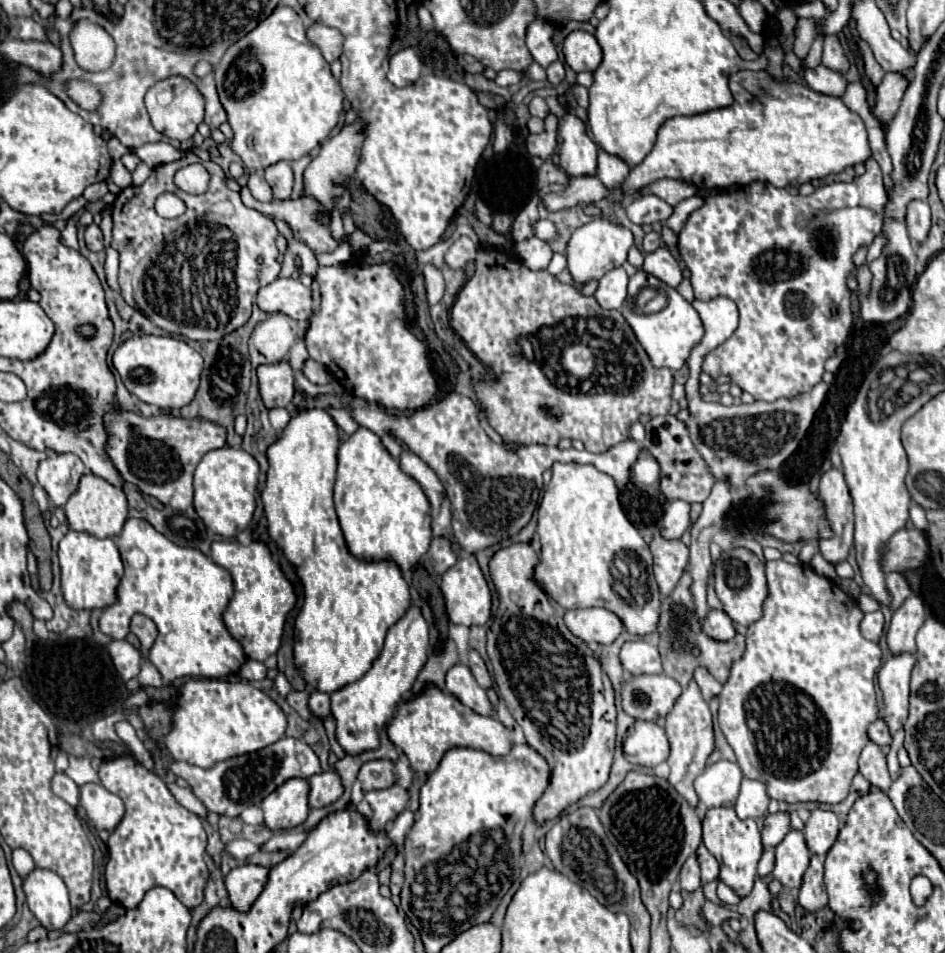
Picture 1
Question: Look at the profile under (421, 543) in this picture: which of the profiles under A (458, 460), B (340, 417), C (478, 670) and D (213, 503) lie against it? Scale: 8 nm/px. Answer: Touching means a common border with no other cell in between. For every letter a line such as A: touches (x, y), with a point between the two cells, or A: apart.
A: touches (371, 430)
B: touches (354, 431)
C: apart
D: apart

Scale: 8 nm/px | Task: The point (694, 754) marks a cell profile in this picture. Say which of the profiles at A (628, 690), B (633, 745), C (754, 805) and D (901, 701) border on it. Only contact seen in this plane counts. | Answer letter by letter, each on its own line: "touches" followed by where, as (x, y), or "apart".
A: touches (673, 704)
B: touches (668, 742)
C: apart
D: apart

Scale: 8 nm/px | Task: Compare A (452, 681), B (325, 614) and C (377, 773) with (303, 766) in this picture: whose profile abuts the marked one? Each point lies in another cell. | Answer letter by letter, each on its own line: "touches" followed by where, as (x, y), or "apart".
A: apart
B: apart
C: apart

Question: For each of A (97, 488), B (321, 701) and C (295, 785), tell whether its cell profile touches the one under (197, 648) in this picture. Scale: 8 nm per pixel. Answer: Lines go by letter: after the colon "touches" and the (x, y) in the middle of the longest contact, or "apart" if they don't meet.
A: touches (121, 528)
B: apart
C: apart

